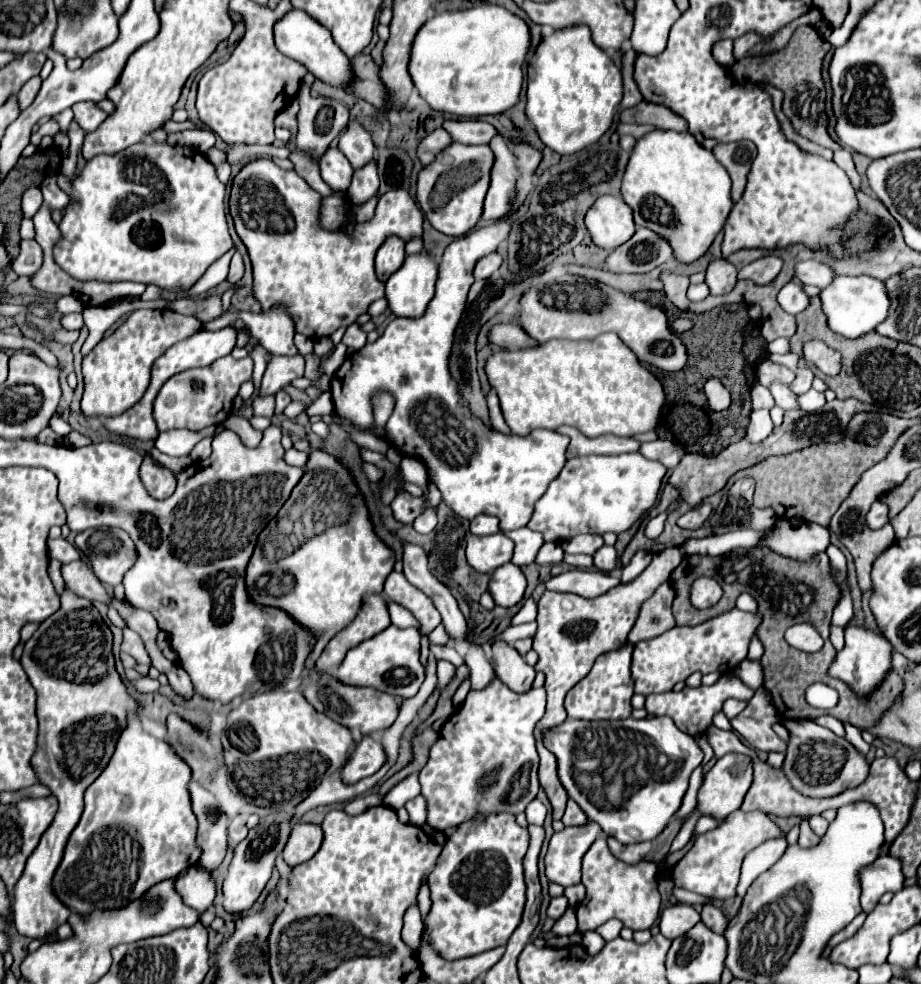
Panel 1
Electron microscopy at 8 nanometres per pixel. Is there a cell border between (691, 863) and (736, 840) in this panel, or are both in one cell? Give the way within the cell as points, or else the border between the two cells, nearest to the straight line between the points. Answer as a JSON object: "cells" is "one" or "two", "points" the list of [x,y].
{"cells":"one","points":[[734,840]]}

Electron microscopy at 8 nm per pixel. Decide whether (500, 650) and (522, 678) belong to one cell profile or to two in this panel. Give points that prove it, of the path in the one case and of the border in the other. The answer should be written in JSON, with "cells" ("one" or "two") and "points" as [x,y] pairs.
{"cells":"one","points":[[509,663]]}

